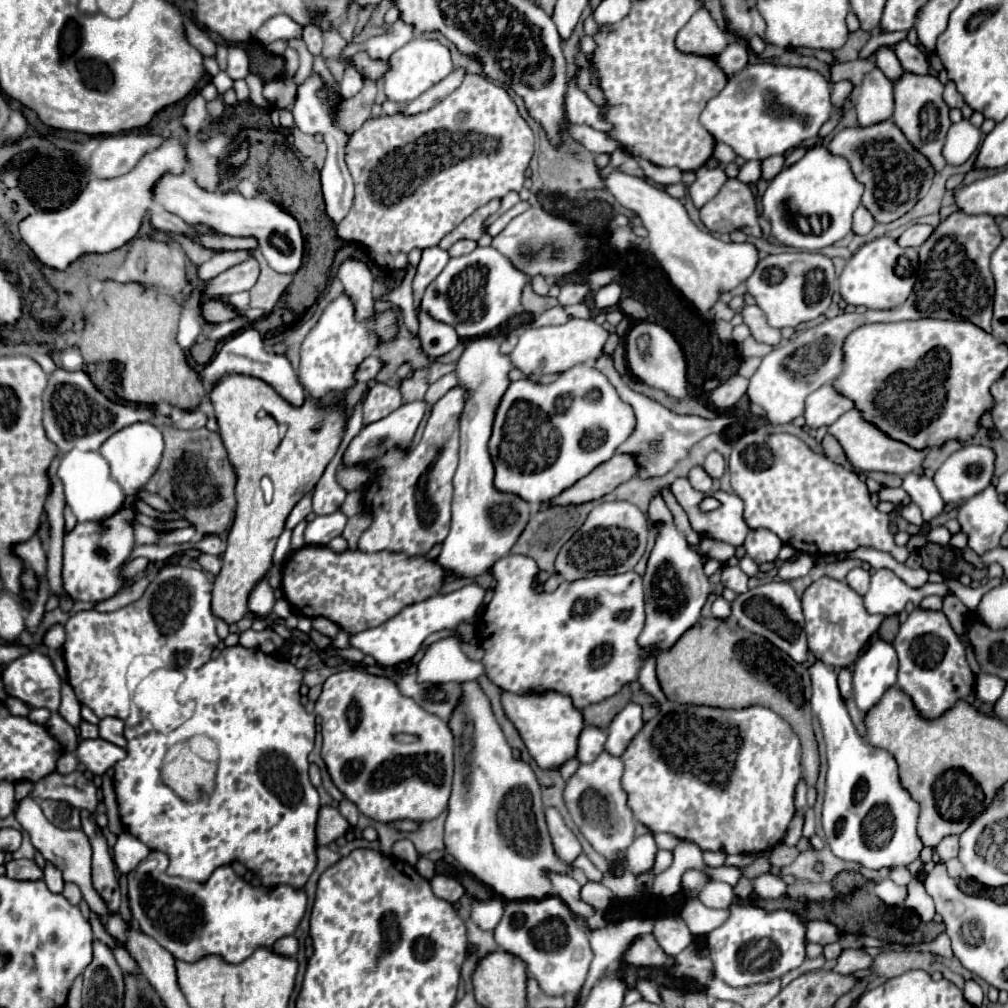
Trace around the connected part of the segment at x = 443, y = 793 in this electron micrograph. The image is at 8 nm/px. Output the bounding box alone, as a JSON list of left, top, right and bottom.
[315,669,453,825]

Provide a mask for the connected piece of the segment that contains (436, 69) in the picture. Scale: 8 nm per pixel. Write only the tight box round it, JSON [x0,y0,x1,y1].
[383,37,453,103]

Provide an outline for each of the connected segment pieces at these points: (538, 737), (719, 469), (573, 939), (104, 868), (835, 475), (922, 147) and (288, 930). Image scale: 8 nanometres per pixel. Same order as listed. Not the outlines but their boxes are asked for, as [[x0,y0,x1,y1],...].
[[503,693,583,769],[703,453,725,479],[493,897,593,995],[81,811,121,911],[729,429,909,563],[893,73,951,173],[127,851,307,963]]

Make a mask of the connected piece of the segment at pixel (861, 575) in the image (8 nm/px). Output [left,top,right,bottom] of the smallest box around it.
[847,569,869,595]

